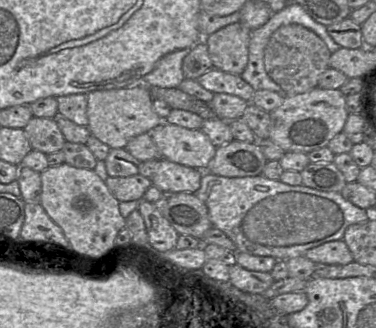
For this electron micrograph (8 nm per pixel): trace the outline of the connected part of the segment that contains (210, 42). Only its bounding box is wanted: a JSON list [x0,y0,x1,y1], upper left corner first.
[205,22,250,75]

